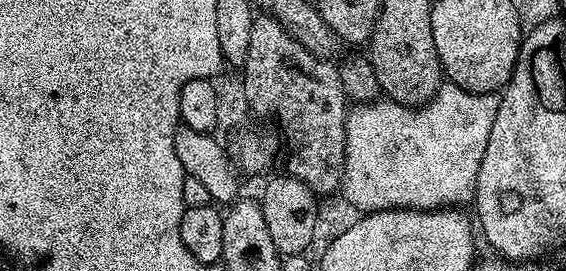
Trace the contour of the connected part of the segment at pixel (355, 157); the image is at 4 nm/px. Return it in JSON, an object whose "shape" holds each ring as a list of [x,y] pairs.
{"shape":[[[448,82],[442,83],[441,89],[430,98],[426,104],[420,105],[415,108],[408,108],[405,104],[400,104],[394,100],[388,98],[378,98],[376,100],[370,100],[367,104],[357,104],[356,106],[348,109],[345,117],[345,169],[341,172],[341,187],[340,191],[343,195],[344,202],[350,203],[351,206],[358,208],[361,214],[379,212],[379,211],[395,211],[397,209],[413,209],[415,211],[431,211],[433,209],[448,209],[450,206],[465,206],[463,204],[469,204],[473,199],[473,192],[477,188],[477,175],[479,174],[479,162],[483,162],[483,150],[487,150],[487,138],[491,138],[491,125],[495,123],[495,114],[499,114],[499,102],[501,101],[500,95],[495,92],[468,92],[459,87],[458,84],[451,84]]]}

